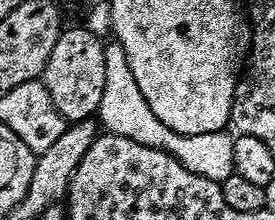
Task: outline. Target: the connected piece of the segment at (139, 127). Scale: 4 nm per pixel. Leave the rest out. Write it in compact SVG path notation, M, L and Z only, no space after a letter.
M112 43L104 50L106 59L106 87L102 91L102 103L99 112L116 113L116 125L120 136L129 137L143 145L149 145L152 149L165 149L173 157L198 175L202 175L211 181L222 182L233 173L232 160L234 151L232 143L233 134L228 131L218 133L199 133L185 137L182 133L176 133L170 127L166 127L150 111L146 99L138 91L134 83L134 75L130 71L130 63L126 59L126 51L118 43Z

